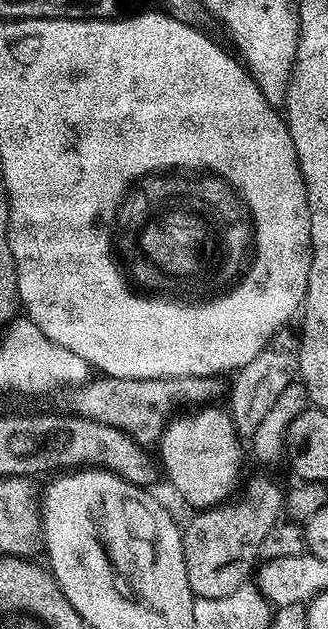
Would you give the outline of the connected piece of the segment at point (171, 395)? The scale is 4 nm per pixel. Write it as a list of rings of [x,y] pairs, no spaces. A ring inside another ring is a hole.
[[[96,376],[80,384],[71,391],[71,413],[94,420],[98,424],[108,424],[126,433],[144,448],[159,443],[164,435],[166,423],[173,417],[175,410],[183,406],[204,408],[220,393],[226,390],[219,377],[211,378],[109,378]],[[169,417],[169,418],[168,418]],[[168,418],[168,419],[167,419]],[[165,421],[165,422],[164,422]]]

